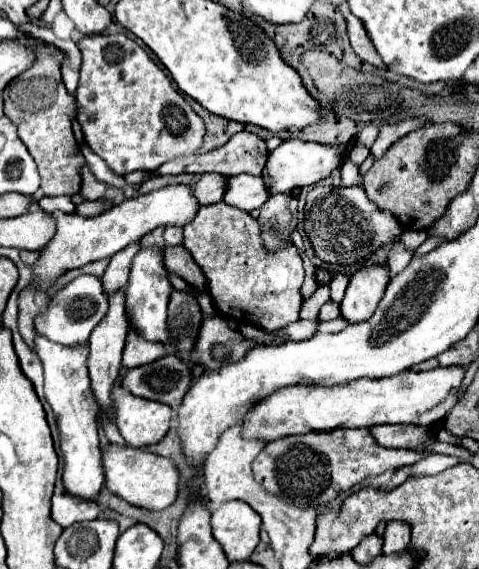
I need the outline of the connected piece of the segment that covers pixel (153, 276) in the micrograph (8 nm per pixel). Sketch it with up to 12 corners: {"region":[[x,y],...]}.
{"region":[[162,247],[138,251],[126,315],[146,339],[170,345],[172,293]]}

